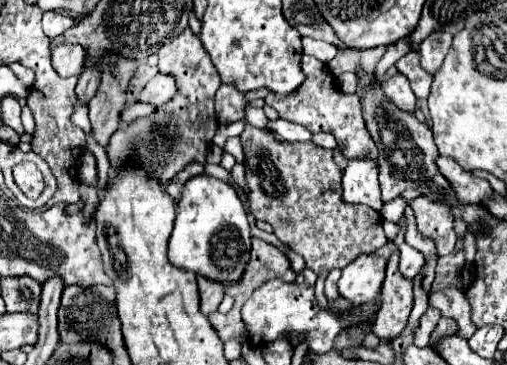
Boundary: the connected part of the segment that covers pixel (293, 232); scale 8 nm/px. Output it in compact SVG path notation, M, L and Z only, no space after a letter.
M247 126L245 132L241 134L243 150L245 150L245 176L249 182L249 204L253 210L253 216L257 220L269 222L275 230L275 236L285 242L293 252L301 254L307 262L307 268L311 268L317 274L317 284L315 284L315 296L321 308L327 308L327 298L323 294L323 282L327 274L333 268L343 268L359 256L361 252L377 252L381 246L385 246L387 238L383 234L383 220L381 214L375 212L373 208L365 204L345 204L341 198L343 188L341 188L341 178L343 170L335 164L333 160L333 150L321 148L317 144L309 142L279 142L273 132L259 130L253 126Z

